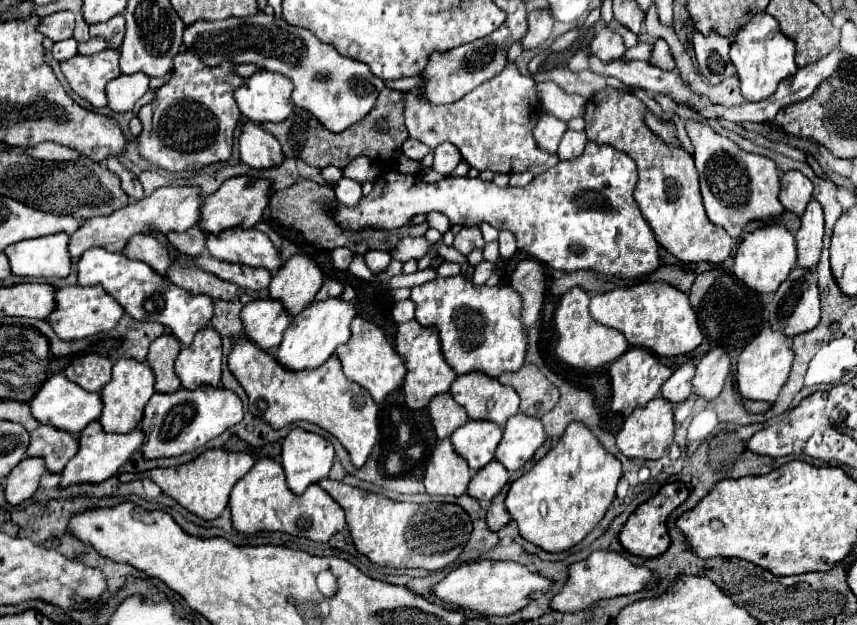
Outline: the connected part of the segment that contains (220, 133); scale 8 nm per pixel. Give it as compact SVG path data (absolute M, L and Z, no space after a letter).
M189 51L177 53L171 79L161 85L153 101L139 111L143 123L139 137L141 155L165 171L183 171L189 165L201 169L227 161L233 151L233 133L241 119L233 93L243 83L245 79L235 73L235 63L209 67Z

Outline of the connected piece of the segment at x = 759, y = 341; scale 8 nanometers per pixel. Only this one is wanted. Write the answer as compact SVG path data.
M763 327L763 331L749 341L749 345L741 351L737 361L737 387L739 393L745 399L753 401L769 401L773 403L787 381L787 375L791 371L791 347L789 339L785 335L779 335L779 331L771 331L771 327Z

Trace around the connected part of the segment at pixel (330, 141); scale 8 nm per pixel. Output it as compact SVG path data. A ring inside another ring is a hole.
M385 87L377 99L377 105L371 109L371 113L365 119L361 119L359 123L347 127L343 133L327 131L311 113L301 111L301 109L295 109L293 115L289 115L283 123L263 123L261 127L279 139L285 157L303 159L305 163L319 167L319 169L329 167L329 165L343 169L345 165L349 165L359 155L369 157L373 163L393 165L401 157L403 141L409 137L403 111L405 111L403 93ZM381 121L385 121L383 129L377 129L377 125Z

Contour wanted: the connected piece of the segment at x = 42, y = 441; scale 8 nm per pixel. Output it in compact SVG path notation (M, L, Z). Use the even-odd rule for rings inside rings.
M39 425L31 433L31 441L27 447L27 457L45 459L45 467L49 473L61 473L71 457L75 457L79 449L79 441L59 429Z

